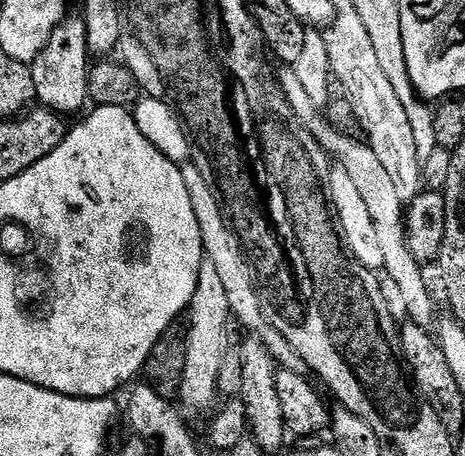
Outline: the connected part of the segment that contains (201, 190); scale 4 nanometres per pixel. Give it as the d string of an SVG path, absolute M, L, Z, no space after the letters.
M194 163L184 164L182 171L185 187L189 187L189 203L193 203L193 215L197 215L197 223L201 227L203 252L206 260L213 267L217 267L217 275L225 287L225 295L229 295L232 318L236 322L239 320L248 329L246 331L248 334L259 338L259 342L267 348L279 369L306 374L308 368L305 359L301 359L301 355L297 355L297 351L293 351L293 347L265 319L256 297L256 291L247 276L243 274L241 265L244 263L244 256L237 244L237 238L231 226L228 225L226 217L223 216L223 208L219 206L218 199L211 192L211 184L203 178L202 171Z

